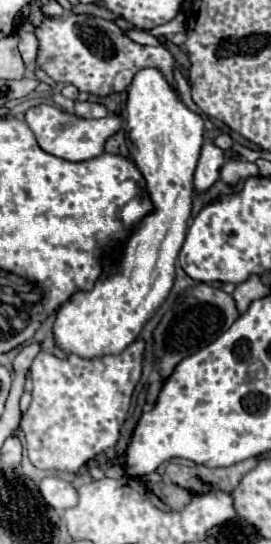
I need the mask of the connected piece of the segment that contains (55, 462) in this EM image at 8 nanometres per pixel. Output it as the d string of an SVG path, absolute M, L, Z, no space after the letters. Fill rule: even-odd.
M134 341L118 355L94 359L82 359L78 355L58 359L44 351L36 355L30 369L34 383L32 403L26 415L22 415L20 429L26 435L30 461L38 469L78 473L90 457L116 445L120 423L128 415L132 389L142 373L142 355L142 341Z

